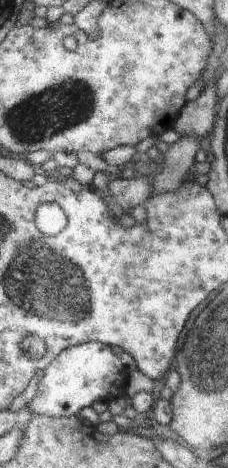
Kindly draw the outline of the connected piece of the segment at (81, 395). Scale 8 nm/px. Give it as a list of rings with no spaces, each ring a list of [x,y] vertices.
[[[100,342],[81,343],[61,351],[43,369],[36,396],[27,406],[32,415],[78,417],[79,411],[90,407],[94,401],[110,402],[114,398],[126,396],[127,380],[128,370],[110,346]]]

